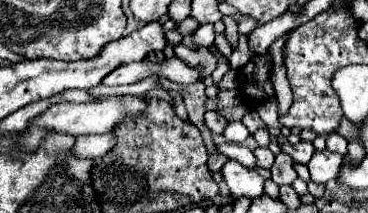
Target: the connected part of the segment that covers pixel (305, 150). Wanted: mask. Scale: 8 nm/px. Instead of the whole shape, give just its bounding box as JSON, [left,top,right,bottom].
[277,140,315,164]

